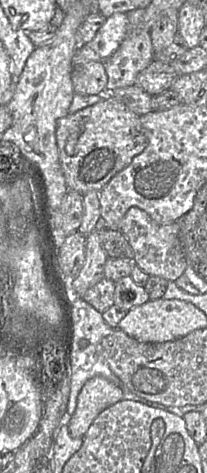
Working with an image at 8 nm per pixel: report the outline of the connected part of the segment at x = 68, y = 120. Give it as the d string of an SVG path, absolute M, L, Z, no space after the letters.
M107 96L94 105L57 120L55 135L66 184L69 190L81 194L90 190L100 191L148 144L140 116L119 100Z

